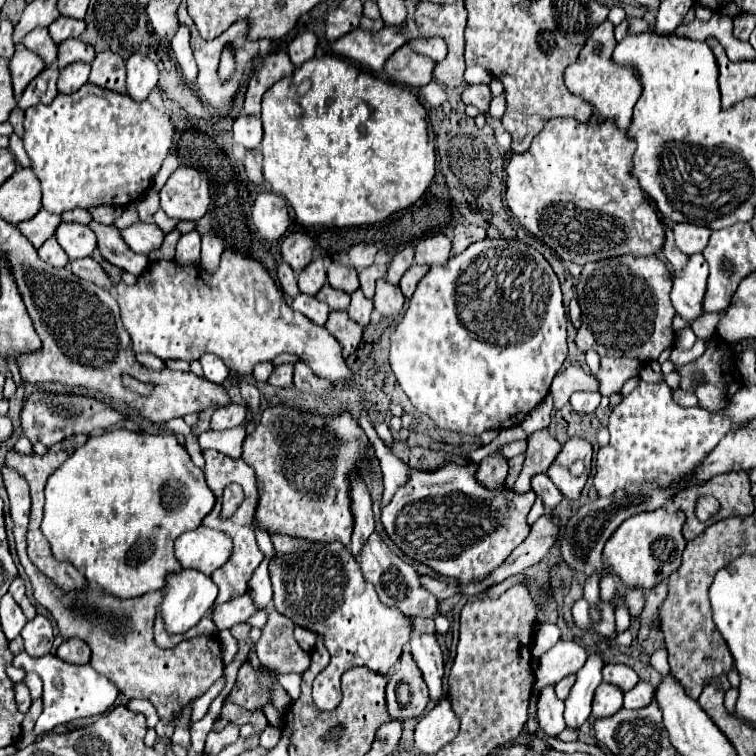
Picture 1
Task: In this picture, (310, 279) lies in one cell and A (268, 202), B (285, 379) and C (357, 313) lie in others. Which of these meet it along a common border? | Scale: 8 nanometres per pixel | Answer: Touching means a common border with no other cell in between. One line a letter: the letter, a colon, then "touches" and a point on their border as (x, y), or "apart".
A: apart
B: apart
C: apart

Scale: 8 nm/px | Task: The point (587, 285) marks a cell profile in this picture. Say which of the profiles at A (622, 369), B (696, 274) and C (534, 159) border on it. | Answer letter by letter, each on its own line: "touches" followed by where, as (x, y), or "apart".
A: touches (623, 357)
B: touches (670, 293)
C: touches (619, 256)

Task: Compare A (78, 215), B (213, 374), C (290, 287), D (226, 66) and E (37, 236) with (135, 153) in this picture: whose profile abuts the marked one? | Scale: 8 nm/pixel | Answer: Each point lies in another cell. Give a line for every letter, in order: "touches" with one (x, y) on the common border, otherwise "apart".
A: touches (74, 209)
B: apart
C: apart
D: apart
E: touches (50, 212)

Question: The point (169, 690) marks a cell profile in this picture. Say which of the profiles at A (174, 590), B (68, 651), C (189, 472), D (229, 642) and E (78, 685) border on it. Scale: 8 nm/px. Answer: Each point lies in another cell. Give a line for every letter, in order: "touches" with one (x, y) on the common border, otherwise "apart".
A: touches (161, 600)
B: touches (84, 642)
C: touches (119, 596)
D: touches (221, 649)
E: touches (105, 676)

